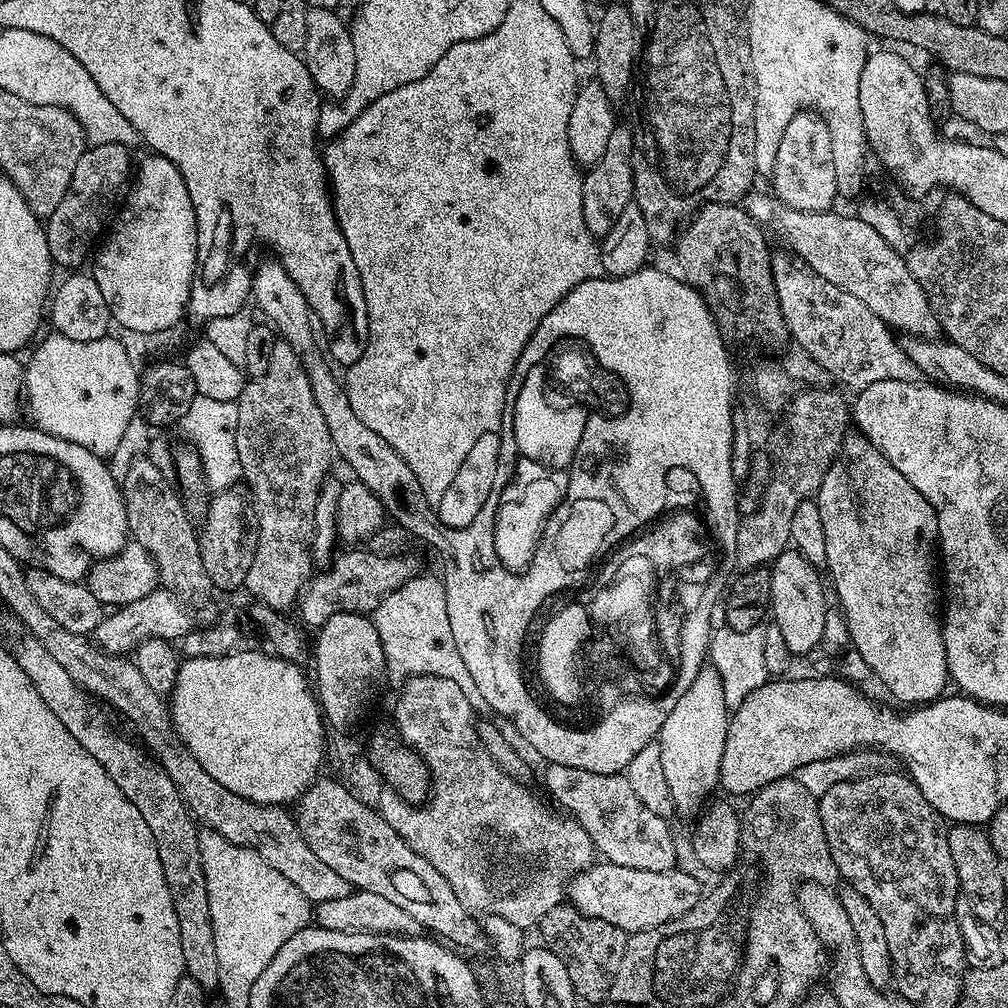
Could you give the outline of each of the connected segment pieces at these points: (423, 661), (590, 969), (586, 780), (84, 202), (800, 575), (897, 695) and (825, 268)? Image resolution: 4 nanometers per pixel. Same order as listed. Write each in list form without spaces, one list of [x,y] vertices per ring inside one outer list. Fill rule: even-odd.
[[[424,574],[408,580],[384,598],[370,619],[382,642],[387,679],[403,682],[412,676],[450,678],[458,682],[458,690],[466,694],[474,710],[484,708],[482,694],[478,694],[478,686],[474,686],[474,678],[470,678],[470,670],[466,670],[466,662],[462,662],[462,654],[458,654],[458,646],[454,646],[450,614],[446,614],[446,590],[439,575]]]
[[[568,902],[554,906],[550,914],[543,916],[538,931],[544,939],[541,941],[557,952],[562,962],[566,962],[566,970],[570,970],[570,982],[577,997],[581,1001],[589,1000],[592,1006],[599,1005],[618,974],[618,966],[622,966],[625,933],[610,926],[610,922],[602,922],[598,918],[582,914]]]
[[[548,764],[545,769],[544,784],[549,794],[567,815],[584,827],[586,834],[590,834],[593,849],[599,855],[601,852],[607,863],[655,872],[677,867],[676,840],[668,829],[669,821],[642,806],[627,775],[594,774],[590,770],[557,764]]]
[[[97,144],[84,151],[82,158],[78,158],[78,166],[74,166],[74,178],[70,178],[70,186],[62,202],[58,202],[54,214],[46,217],[44,233],[50,246],[53,265],[57,269],[79,269],[79,264],[88,255],[88,259],[93,255],[106,228],[104,219],[108,216],[108,204],[115,202],[116,195],[118,200],[122,189],[129,183],[128,156],[129,149],[117,144]]]
[[[794,548],[785,549],[777,560],[773,561],[771,571],[771,606],[770,614],[773,623],[779,626],[783,641],[789,653],[806,654],[816,650],[820,645],[826,614],[826,586],[822,584],[821,573],[804,555]]]
[[[859,434],[844,437],[840,454],[826,470],[814,499],[818,514],[822,514],[822,531],[826,533],[826,570],[832,574],[830,588],[840,599],[838,608],[848,624],[851,647],[865,659],[871,675],[880,679],[885,690],[904,706],[923,706],[941,699],[950,677],[938,600],[936,604],[938,564],[932,559],[938,556],[940,527],[934,506],[894,470],[866,436]]]
[[[753,190],[748,193],[746,211],[750,214],[750,218],[754,218],[756,223],[769,233],[777,232],[789,244],[785,245],[816,275],[846,290],[846,294],[854,294],[854,298],[866,302],[866,306],[870,306],[870,310],[874,310],[874,314],[878,314],[878,318],[882,318],[885,324],[893,330],[901,328],[902,331],[909,332],[907,335],[912,338],[936,338],[941,335],[942,324],[938,319],[938,312],[936,320],[936,312],[932,309],[931,302],[928,301],[929,289],[912,271],[909,261],[905,257],[903,260],[897,248],[890,246],[890,242],[886,242],[886,238],[882,238],[882,234],[878,234],[874,226],[862,222],[859,215],[843,216],[842,213],[836,212],[837,210],[815,212],[814,210],[787,208],[782,201],[776,199],[775,195],[765,192]]]

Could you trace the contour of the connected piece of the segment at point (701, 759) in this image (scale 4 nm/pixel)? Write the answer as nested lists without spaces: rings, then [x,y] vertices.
[[[705,666],[666,716],[658,737],[662,750],[662,771],[670,789],[673,809],[678,814],[695,815],[703,807],[704,797],[717,789],[729,719],[730,710],[725,704],[721,676],[715,668]]]

